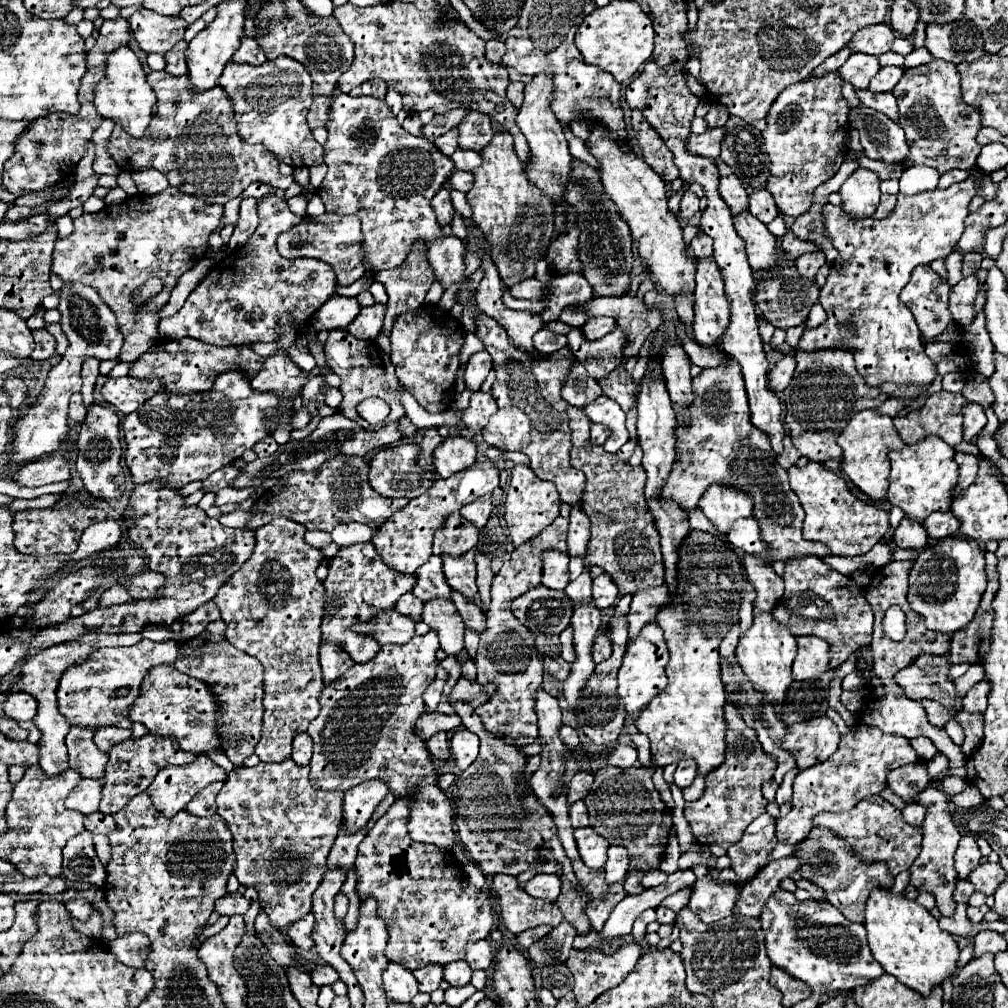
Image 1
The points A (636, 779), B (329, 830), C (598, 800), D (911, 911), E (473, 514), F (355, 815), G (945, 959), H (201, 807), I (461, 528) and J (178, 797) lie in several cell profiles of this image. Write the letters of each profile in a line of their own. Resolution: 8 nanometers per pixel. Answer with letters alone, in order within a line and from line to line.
A C
B
D G
E
F
H
I
J

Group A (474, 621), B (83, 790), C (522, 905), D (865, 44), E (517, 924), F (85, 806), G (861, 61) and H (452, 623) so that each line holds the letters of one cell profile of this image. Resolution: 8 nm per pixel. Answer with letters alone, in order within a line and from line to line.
A
B F
C E
D
G
H

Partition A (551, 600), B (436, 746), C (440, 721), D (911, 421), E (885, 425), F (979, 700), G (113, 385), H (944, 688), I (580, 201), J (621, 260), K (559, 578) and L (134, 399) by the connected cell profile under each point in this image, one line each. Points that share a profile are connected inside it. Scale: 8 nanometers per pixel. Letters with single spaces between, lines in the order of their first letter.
A
B
C
D
E
F
G L
H
I J
K

